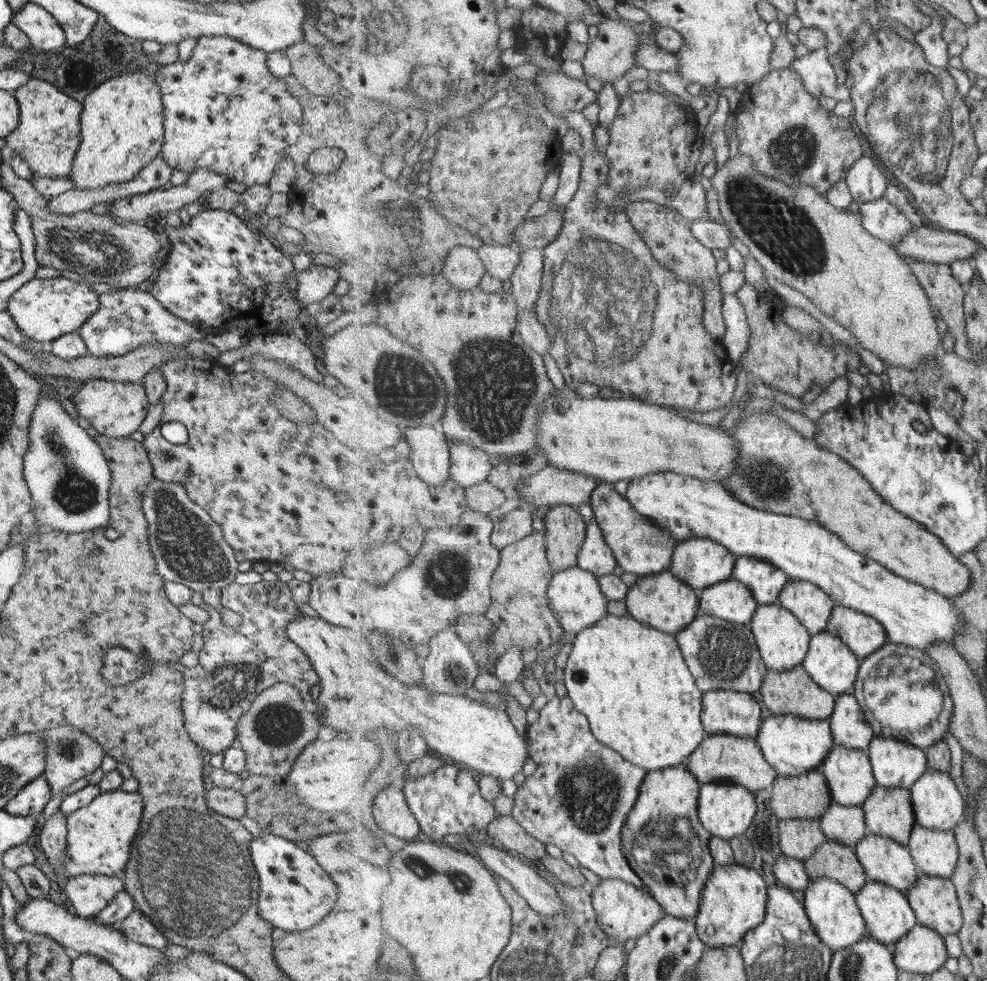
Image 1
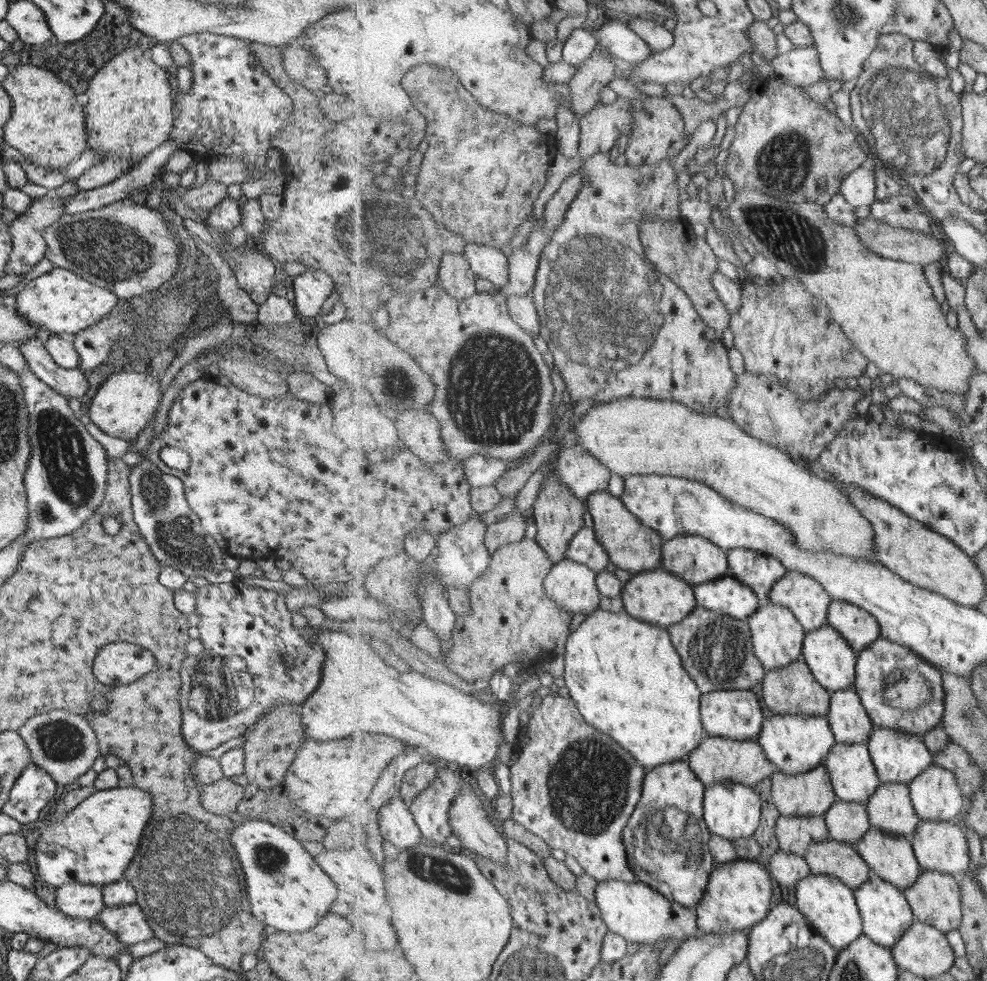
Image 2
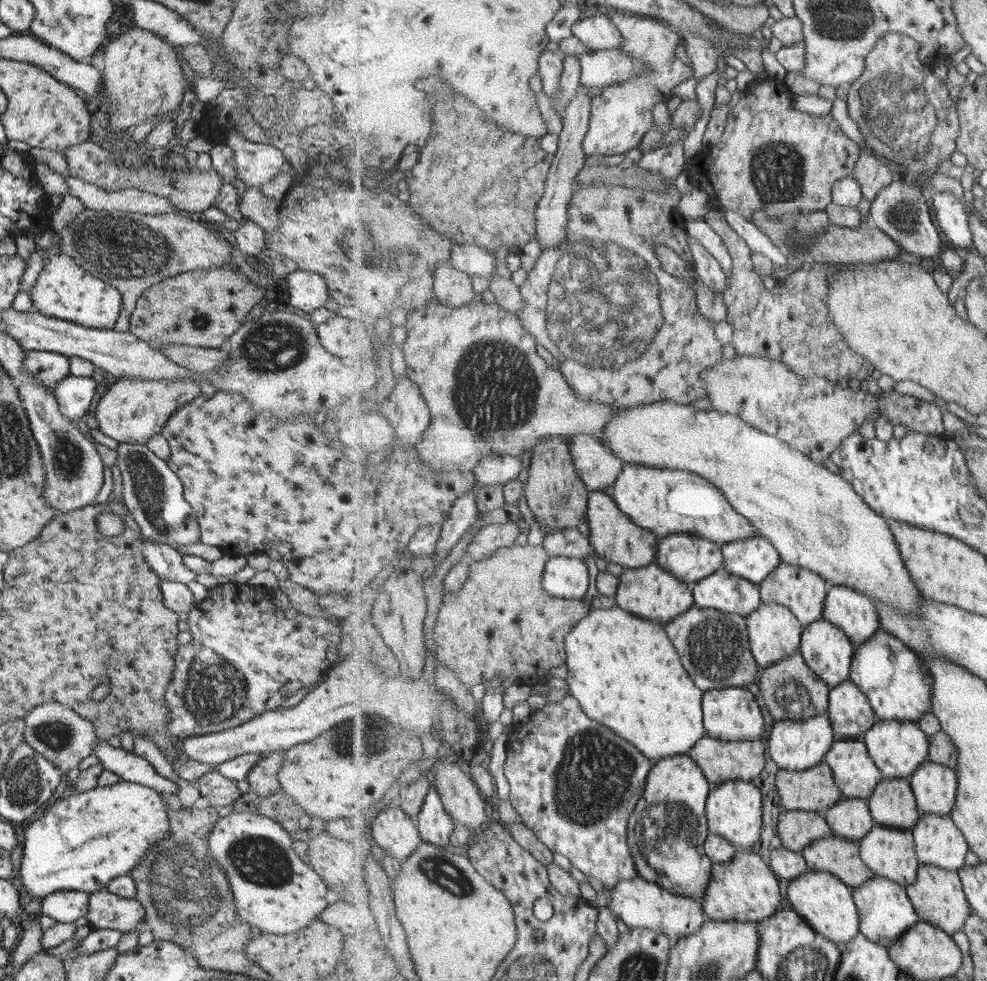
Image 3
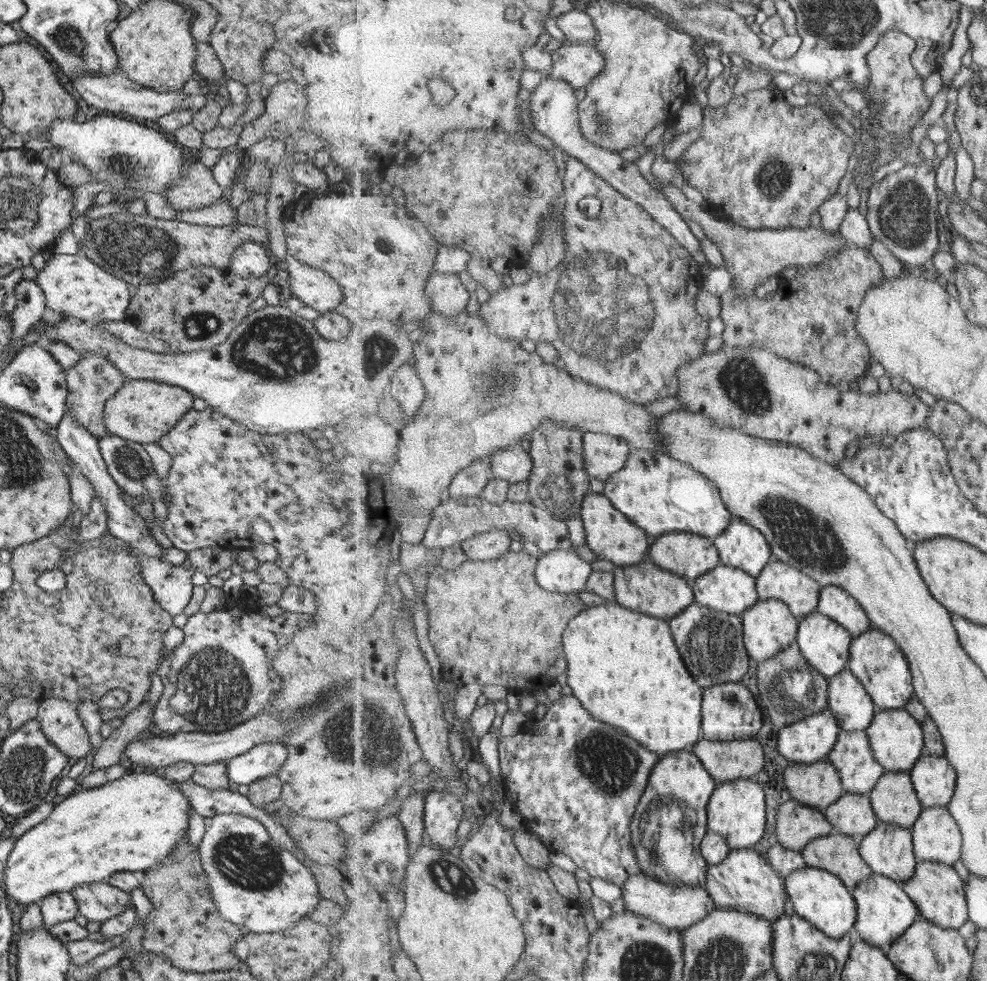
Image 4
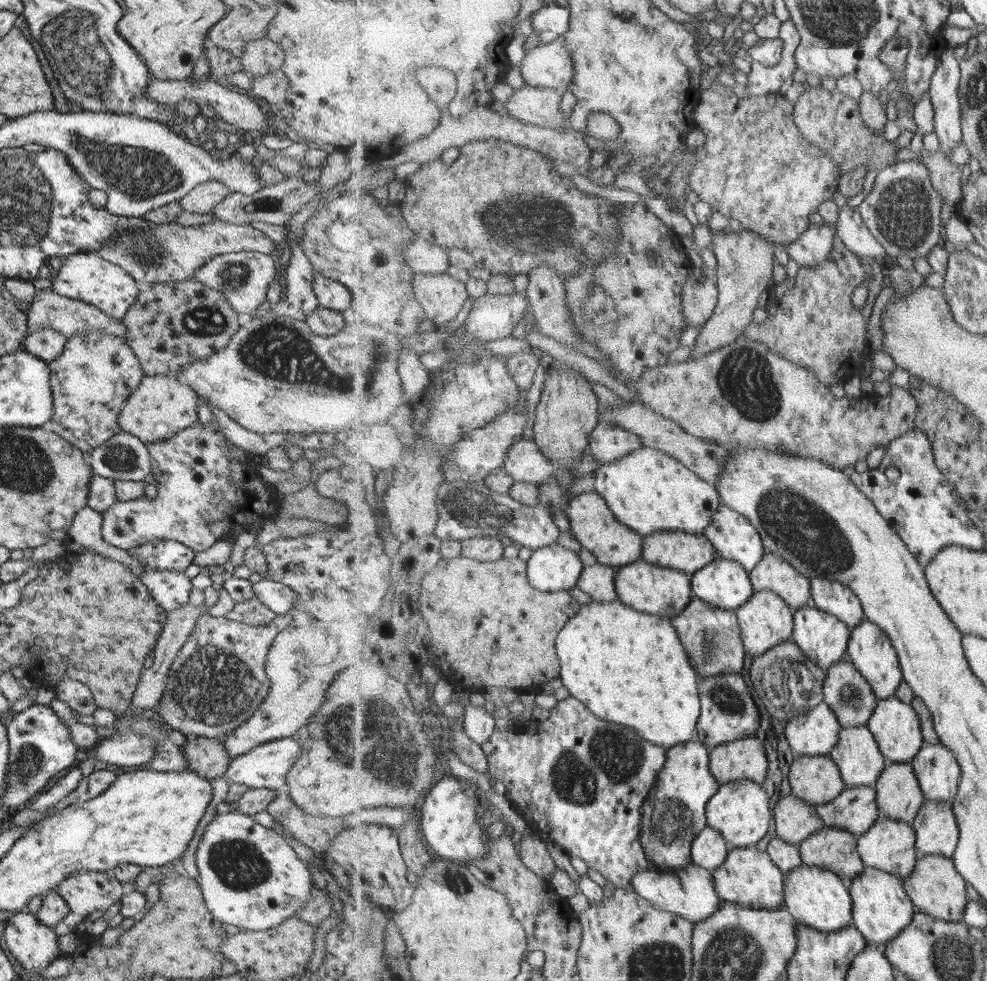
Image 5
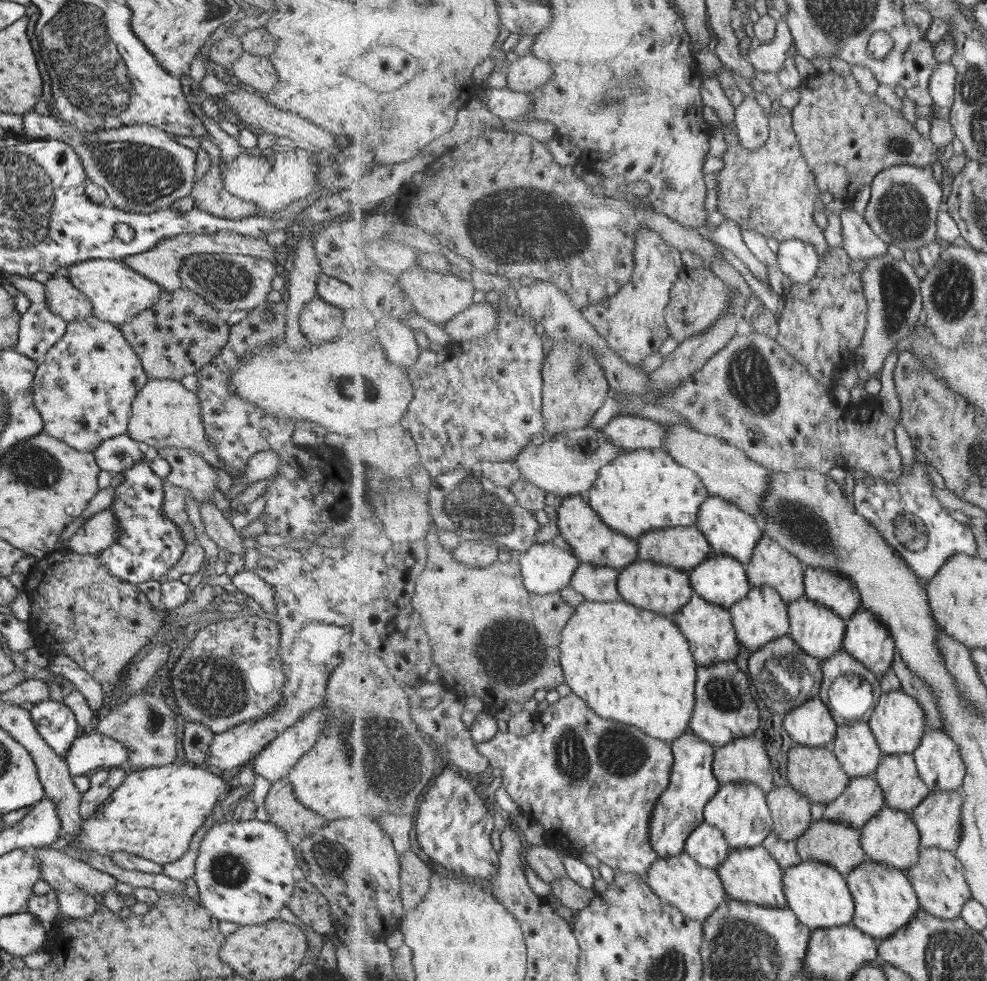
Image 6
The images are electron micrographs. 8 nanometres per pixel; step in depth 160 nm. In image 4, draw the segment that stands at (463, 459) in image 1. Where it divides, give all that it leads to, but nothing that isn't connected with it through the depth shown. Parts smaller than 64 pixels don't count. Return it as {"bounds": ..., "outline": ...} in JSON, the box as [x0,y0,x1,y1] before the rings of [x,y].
{"bounds":[490,444,534,483],"outline":[[[520,444],[506,446],[493,453],[490,460],[490,469],[494,478],[502,478],[512,483],[530,480],[533,474],[534,462],[530,453]]]}

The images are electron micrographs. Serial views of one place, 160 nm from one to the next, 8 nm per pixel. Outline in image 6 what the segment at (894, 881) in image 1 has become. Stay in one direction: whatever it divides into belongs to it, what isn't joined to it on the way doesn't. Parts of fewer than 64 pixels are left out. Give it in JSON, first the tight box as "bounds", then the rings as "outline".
{"bounds":[861,806,920,871],"outline":[[[885,806],[862,829],[861,844],[869,860],[906,871],[920,859],[920,832],[912,813]]]}

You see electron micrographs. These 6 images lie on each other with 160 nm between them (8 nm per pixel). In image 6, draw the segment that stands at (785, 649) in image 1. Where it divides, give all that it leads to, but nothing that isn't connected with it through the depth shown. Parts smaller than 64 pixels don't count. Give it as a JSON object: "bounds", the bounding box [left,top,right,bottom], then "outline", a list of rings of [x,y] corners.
{"bounds":[730,584,790,652],"outline":[[[767,584],[752,587],[750,593],[743,600],[730,608],[740,643],[755,652],[759,651],[759,648],[773,643],[776,639],[790,635],[788,605],[789,603],[776,588]]]}

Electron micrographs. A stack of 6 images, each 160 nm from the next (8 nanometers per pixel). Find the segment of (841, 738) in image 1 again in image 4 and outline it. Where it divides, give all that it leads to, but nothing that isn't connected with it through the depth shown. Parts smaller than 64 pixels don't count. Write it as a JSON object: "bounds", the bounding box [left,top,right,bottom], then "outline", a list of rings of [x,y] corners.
{"bounds":[827,669,879,730],"outline":[[[850,669],[830,679],[827,698],[828,710],[837,717],[841,730],[866,730],[879,711],[864,684]]]}

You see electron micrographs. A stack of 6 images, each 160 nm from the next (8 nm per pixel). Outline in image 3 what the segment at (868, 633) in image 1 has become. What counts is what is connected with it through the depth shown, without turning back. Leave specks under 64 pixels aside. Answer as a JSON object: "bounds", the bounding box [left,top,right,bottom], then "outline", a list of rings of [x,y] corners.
{"bounds":[824,585,880,648],"outline":[[[847,585],[831,586],[825,601],[824,618],[845,630],[859,648],[880,632],[880,612],[873,601]]]}

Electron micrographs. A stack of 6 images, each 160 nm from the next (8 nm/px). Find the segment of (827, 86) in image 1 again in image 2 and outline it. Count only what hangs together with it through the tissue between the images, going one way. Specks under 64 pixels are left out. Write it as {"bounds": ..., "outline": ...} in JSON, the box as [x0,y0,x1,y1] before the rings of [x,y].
{"bounds":[772,46,826,88],"outline":[[[813,46],[797,47],[780,54],[772,63],[773,70],[781,77],[791,80],[799,87],[809,88],[813,82],[821,82],[826,78],[826,72],[821,68],[818,48]]]}

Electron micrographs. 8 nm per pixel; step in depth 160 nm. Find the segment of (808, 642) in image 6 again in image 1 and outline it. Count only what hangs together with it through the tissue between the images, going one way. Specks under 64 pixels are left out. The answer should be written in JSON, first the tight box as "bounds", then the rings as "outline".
{"bounds":[804,631,862,699],"outline":[[[827,631],[812,636],[804,668],[836,699],[854,691],[862,659],[845,642]]]}

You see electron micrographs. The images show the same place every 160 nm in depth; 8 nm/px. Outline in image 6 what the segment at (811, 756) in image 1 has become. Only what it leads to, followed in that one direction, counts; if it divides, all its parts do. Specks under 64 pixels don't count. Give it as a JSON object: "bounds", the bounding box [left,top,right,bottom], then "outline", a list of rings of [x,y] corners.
{"bounds":[782,696,837,747],"outline":[[[820,696],[782,716],[782,719],[790,738],[803,746],[831,747],[836,739],[837,722]]]}

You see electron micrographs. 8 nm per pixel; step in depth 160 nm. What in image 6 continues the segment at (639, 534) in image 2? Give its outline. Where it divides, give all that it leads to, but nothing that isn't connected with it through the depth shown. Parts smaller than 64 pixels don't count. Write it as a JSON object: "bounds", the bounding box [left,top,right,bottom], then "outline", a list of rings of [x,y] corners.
{"bounds":[557,494,639,572],"outline":[[[587,494],[571,495],[564,498],[557,508],[557,516],[560,535],[571,546],[573,554],[577,555],[582,562],[600,567],[612,566],[621,572],[639,560],[637,542],[623,536],[623,532],[619,532],[616,528],[611,528],[603,522],[598,512],[592,507]]]}

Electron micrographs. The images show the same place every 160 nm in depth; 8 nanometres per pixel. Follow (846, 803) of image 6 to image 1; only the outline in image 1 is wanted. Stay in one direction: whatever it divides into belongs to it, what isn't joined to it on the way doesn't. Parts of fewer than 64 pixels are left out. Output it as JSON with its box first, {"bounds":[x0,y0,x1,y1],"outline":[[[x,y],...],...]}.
{"bounds":[819,803,869,847],"outline":[[[834,803],[819,819],[828,840],[842,845],[855,847],[865,835],[869,834],[863,806],[849,807]]]}

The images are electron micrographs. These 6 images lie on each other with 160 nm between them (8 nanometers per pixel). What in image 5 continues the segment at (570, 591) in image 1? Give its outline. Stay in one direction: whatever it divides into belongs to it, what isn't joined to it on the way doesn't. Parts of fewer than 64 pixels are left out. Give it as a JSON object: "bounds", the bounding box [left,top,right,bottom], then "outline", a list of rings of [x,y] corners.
{"bounds":[528,544,584,591],"outline":[[[559,544],[535,549],[528,560],[528,579],[542,591],[563,591],[575,588],[584,572],[577,552]]]}

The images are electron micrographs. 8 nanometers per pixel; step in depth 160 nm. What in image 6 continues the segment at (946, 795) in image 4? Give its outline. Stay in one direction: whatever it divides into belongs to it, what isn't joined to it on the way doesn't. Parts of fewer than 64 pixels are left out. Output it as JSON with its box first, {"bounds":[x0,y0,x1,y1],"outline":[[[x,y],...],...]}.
{"bounds":[913,729,968,791],"outline":[[[927,729],[913,756],[921,779],[931,791],[961,789],[968,771],[967,766],[959,745],[944,729]]]}

